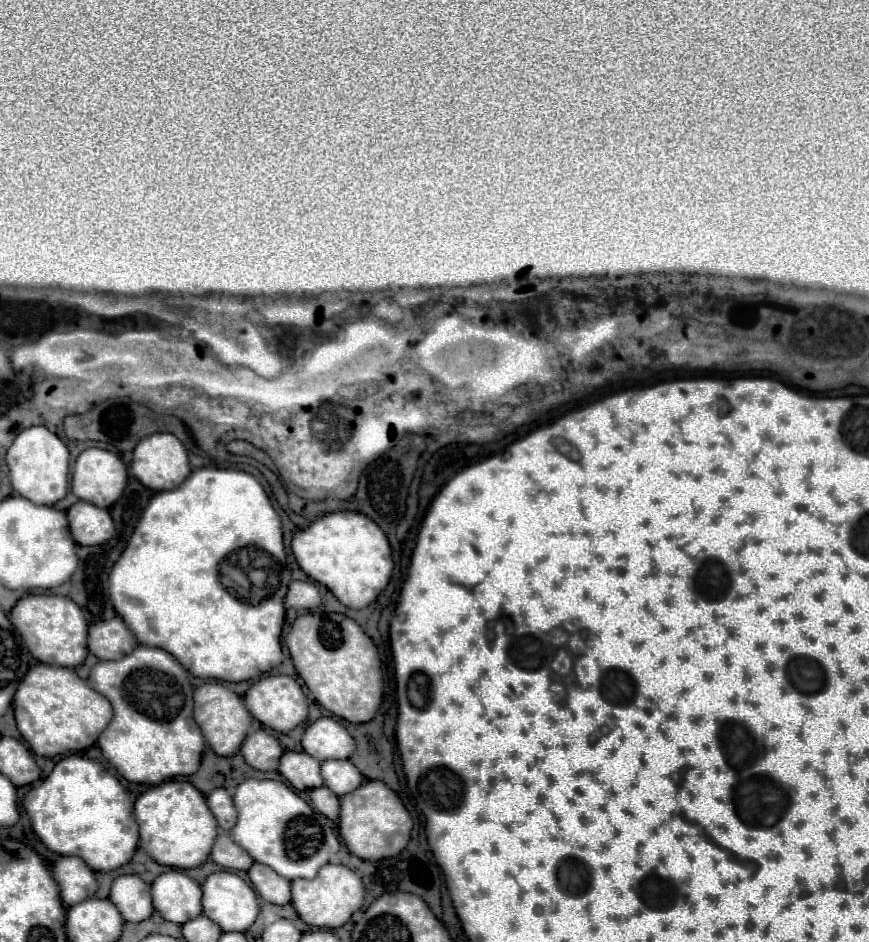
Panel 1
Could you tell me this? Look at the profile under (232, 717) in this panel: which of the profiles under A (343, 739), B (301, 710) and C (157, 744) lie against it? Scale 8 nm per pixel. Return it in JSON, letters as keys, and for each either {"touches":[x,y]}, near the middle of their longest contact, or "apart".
{"A":"apart","B":{"touches":[248,710]},"C":{"touches":[195,719]}}

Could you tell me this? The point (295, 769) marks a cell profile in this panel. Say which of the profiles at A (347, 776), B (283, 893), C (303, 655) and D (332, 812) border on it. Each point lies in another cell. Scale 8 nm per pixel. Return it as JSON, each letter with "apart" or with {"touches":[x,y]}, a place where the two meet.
{"A":{"touches":[321,774]},"B":"apart","C":"apart","D":{"touches":[314,788]}}

